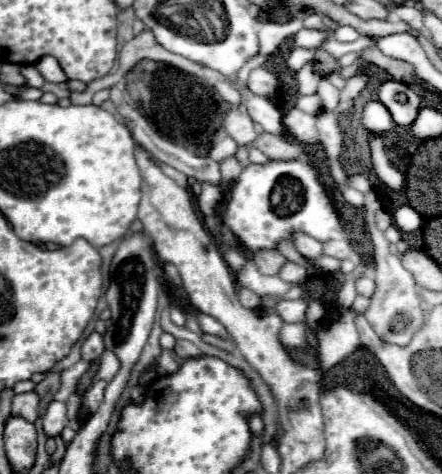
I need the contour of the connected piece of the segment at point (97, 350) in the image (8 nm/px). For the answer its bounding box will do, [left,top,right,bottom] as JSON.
[81,333,105,361]

